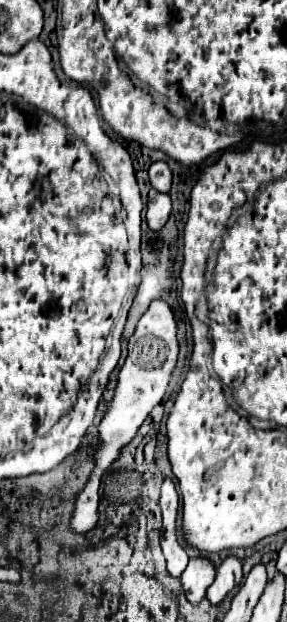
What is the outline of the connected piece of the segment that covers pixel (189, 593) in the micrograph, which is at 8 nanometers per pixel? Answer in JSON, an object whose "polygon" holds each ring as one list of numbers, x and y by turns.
{"polygon":[[190,559,186,571,182,573,182,587,186,591,186,599,192,605,198,605,206,597,206,589,214,583,216,569,208,559]]}

